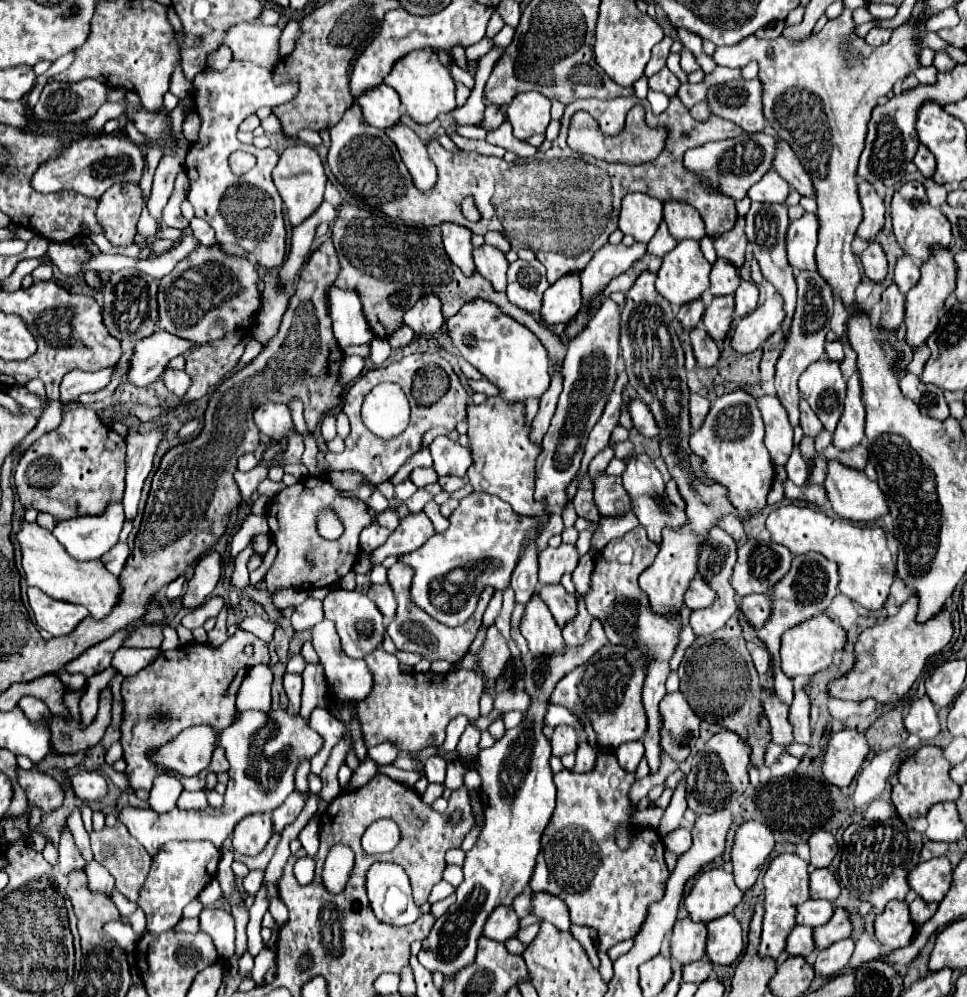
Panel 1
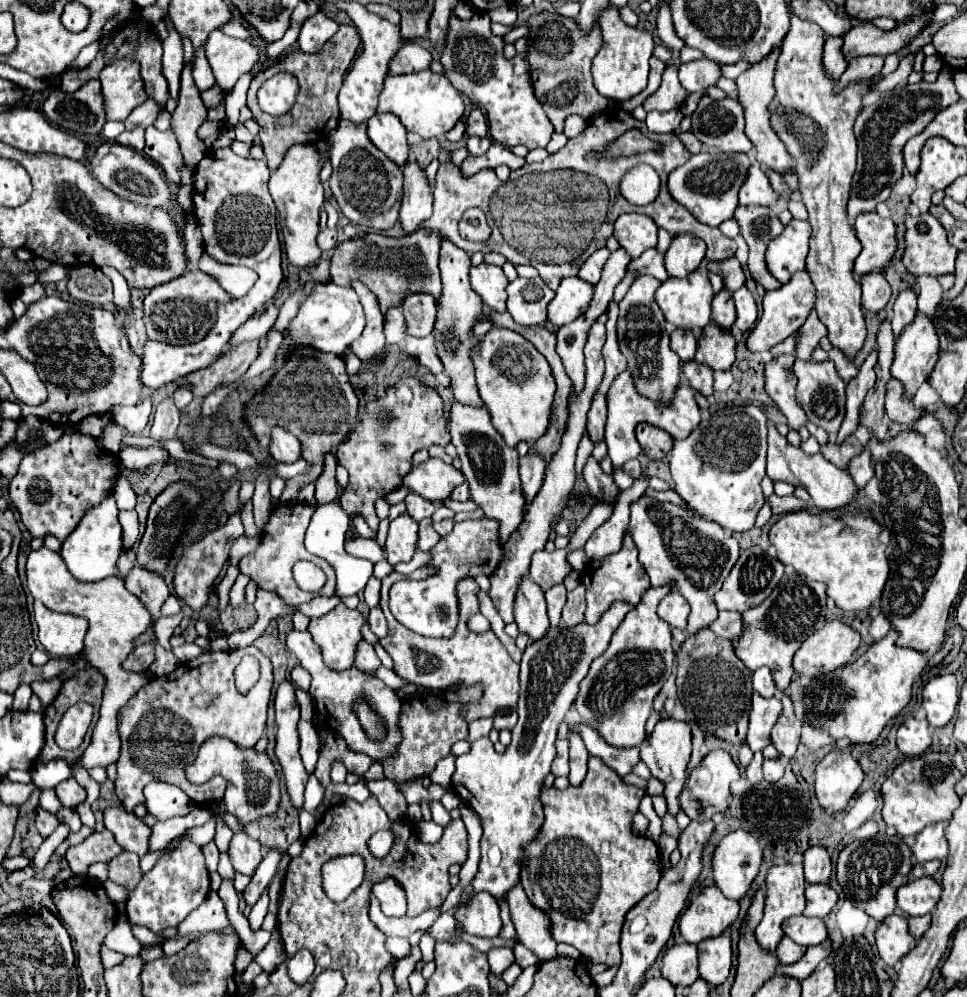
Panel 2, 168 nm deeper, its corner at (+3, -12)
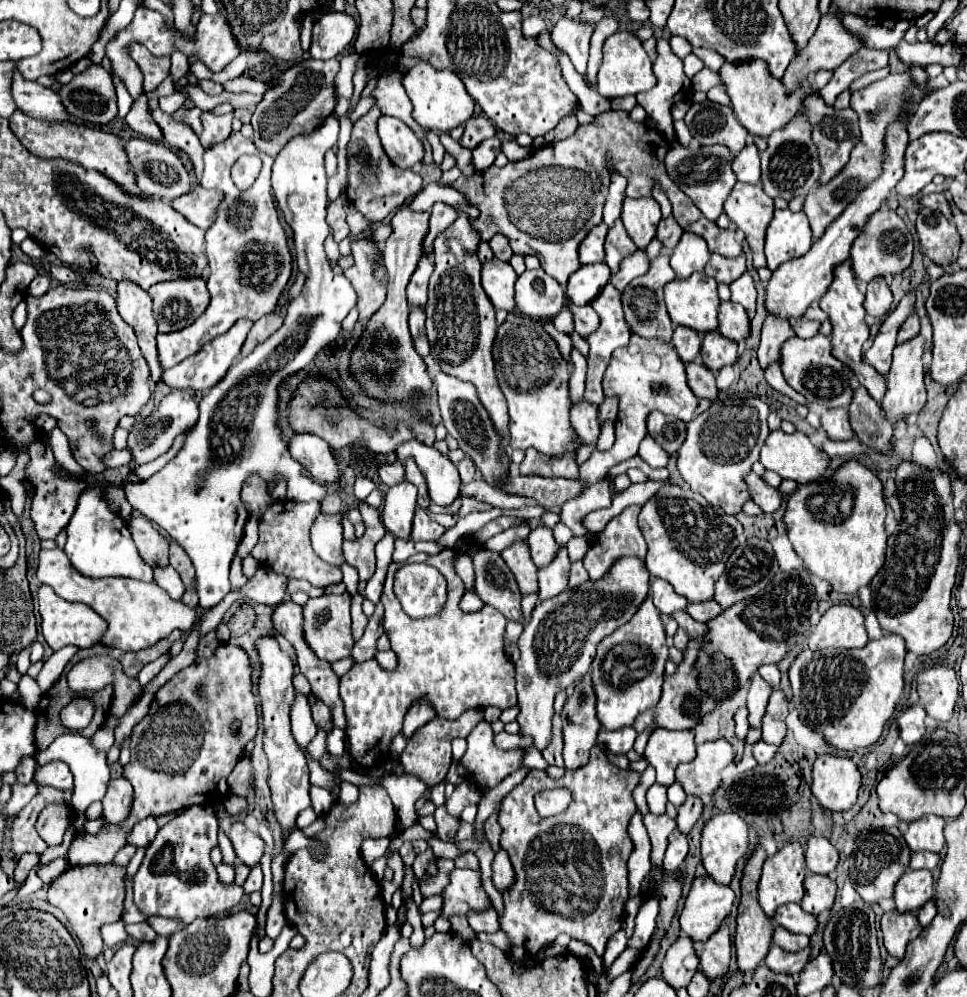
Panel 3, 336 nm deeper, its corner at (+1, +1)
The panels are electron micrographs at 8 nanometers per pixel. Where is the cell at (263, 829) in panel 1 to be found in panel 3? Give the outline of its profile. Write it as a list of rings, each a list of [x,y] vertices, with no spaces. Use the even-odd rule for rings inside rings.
[[[234,823],[228,837],[234,845],[238,859],[244,865],[254,867],[260,861],[260,857],[264,855],[264,841],[254,831],[250,831],[244,823]]]

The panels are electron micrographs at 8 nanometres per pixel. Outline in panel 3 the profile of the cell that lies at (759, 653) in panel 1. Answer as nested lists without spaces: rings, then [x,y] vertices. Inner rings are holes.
[[[762,665],[758,671],[760,671],[762,679],[764,679],[772,689],[778,689],[778,685],[780,685],[780,671],[778,671],[776,665]]]

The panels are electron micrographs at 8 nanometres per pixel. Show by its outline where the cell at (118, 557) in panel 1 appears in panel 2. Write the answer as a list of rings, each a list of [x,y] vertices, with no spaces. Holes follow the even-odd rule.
[[[124,550],[120,554],[120,560],[118,560],[118,568],[120,568],[120,578],[124,580],[128,576],[128,572],[134,568],[134,562],[136,562],[136,554],[132,550]]]

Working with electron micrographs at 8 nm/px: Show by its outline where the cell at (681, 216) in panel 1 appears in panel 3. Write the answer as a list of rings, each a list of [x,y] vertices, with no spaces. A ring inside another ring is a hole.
[[[684,233],[674,249],[670,265],[676,271],[678,279],[688,279],[692,273],[704,271],[708,259],[710,251],[706,247],[706,241],[694,233]]]

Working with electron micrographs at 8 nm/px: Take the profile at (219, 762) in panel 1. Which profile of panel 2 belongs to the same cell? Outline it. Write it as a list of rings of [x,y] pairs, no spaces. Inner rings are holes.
[[[246,646],[226,652],[210,652],[210,654],[206,652],[192,662],[180,664],[176,672],[168,676],[152,678],[118,712],[118,732],[122,740],[122,750],[116,762],[118,766],[116,796],[120,798],[122,806],[128,812],[132,812],[136,804],[144,802],[142,794],[144,786],[154,780],[180,786],[188,796],[192,796],[192,802],[196,804],[210,804],[220,800],[226,790],[224,778],[212,778],[202,786],[194,786],[184,778],[182,770],[186,764],[192,762],[194,754],[198,752],[198,746],[210,736],[224,736],[236,744],[248,744],[248,746],[256,744],[266,730],[266,710],[272,692],[272,680],[274,680],[272,662],[256,646]],[[244,654],[252,654],[260,660],[260,680],[248,690],[248,694],[240,694],[236,690],[232,674]],[[152,716],[156,720],[154,728],[150,728]]]

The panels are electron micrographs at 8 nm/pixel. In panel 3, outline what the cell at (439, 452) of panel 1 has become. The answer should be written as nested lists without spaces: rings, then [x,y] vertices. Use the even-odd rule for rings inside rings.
[[[410,439],[410,441],[402,443],[402,445],[398,445],[396,455],[398,455],[400,461],[404,461],[406,455],[412,455],[416,459],[416,465],[420,467],[422,475],[426,477],[430,499],[436,505],[448,507],[460,495],[462,481],[460,481],[458,469],[438,449],[434,449],[430,445],[424,445],[424,443],[416,441],[416,439]]]

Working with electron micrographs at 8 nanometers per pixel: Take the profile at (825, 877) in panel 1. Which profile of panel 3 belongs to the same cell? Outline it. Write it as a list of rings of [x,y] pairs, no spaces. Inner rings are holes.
[[[808,875],[804,879],[806,893],[802,897],[800,907],[810,915],[820,915],[822,911],[830,911],[836,899],[836,883],[826,875]]]

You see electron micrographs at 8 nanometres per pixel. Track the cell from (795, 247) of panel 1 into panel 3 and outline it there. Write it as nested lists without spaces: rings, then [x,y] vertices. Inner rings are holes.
[[[790,209],[774,211],[774,217],[766,229],[764,255],[768,269],[776,271],[778,265],[802,257],[812,243],[812,233],[804,211],[792,213]]]

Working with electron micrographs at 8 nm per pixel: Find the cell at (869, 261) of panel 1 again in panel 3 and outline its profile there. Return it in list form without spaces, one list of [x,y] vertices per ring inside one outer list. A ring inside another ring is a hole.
[[[874,279],[866,287],[866,299],[864,309],[870,317],[884,317],[890,311],[892,305],[892,293],[886,285],[886,279]]]

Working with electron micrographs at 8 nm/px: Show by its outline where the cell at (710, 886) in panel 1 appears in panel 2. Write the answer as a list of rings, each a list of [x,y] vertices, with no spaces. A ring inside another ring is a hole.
[[[716,886],[704,888],[680,916],[680,934],[690,944],[722,934],[738,918],[738,902],[728,900]]]

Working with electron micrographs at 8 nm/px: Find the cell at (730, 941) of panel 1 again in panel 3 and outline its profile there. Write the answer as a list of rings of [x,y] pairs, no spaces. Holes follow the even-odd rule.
[[[722,925],[706,943],[694,943],[694,949],[700,959],[700,971],[708,979],[724,977],[728,973],[732,947],[730,947],[730,933],[726,925]]]

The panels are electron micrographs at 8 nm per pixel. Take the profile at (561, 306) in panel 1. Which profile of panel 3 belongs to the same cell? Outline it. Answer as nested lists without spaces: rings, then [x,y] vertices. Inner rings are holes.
[[[606,263],[582,265],[570,277],[566,295],[574,305],[586,305],[598,295],[598,291],[602,291],[602,287],[606,287],[610,277],[610,267],[606,267]]]

